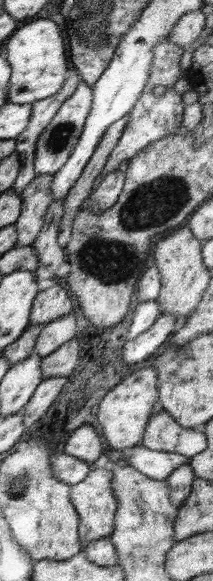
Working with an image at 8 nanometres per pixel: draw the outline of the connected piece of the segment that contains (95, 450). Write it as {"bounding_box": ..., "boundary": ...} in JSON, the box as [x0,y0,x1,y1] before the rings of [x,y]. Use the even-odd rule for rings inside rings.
{"bounding_box":[64,424,105,464],"boundary":[[[85,424],[79,430],[75,430],[71,438],[67,440],[64,452],[92,464],[105,450],[101,446],[101,438],[95,428]]]}

